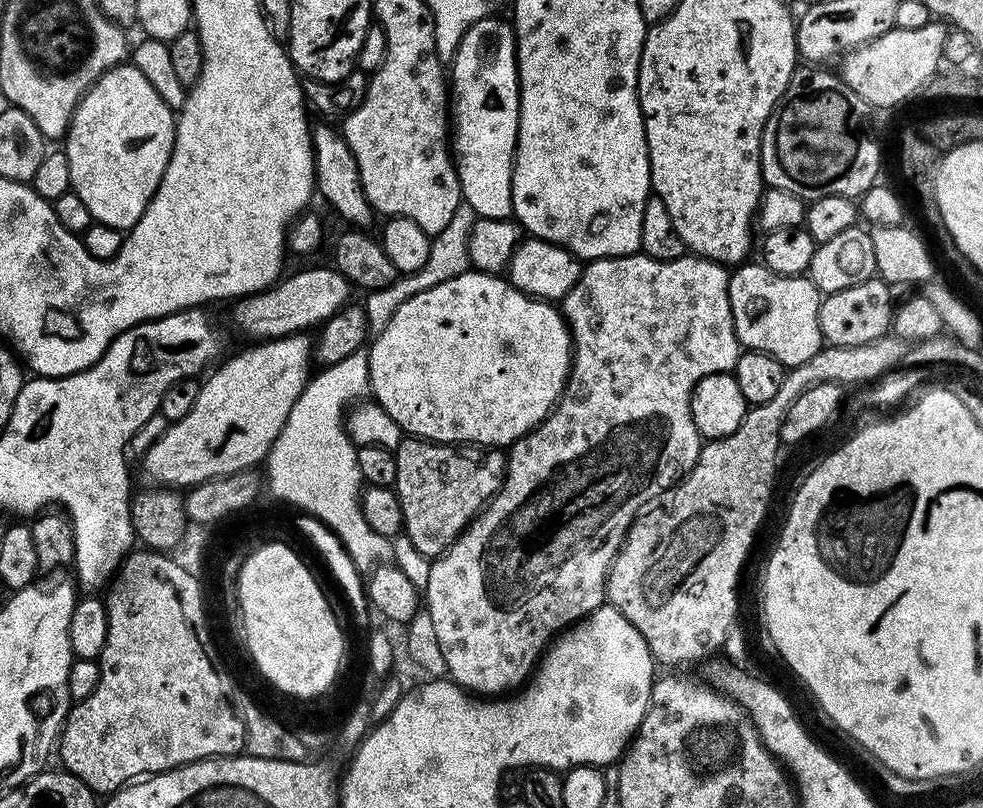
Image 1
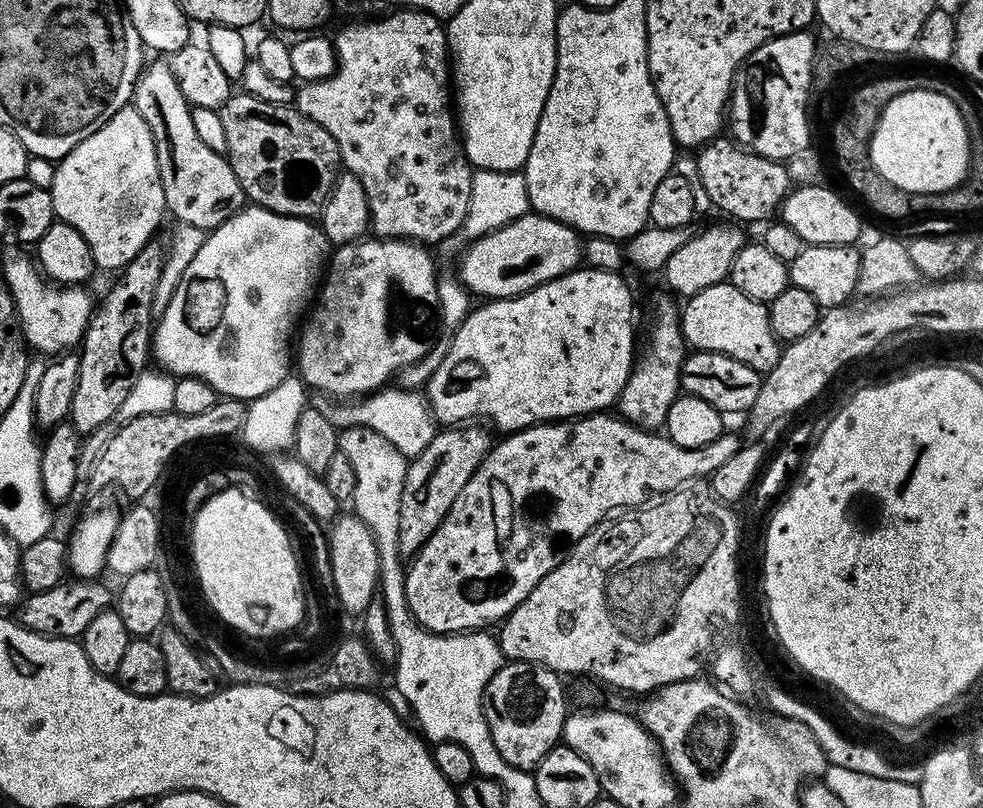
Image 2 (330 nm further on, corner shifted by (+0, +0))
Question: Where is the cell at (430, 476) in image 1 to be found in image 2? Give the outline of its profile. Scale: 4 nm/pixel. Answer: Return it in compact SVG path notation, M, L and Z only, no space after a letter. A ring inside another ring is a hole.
M603 411L570 420L533 424L531 428L524 428L520 432L505 435L501 439L504 441L501 444L499 441L493 447L492 451L478 466L475 474L466 482L462 492L458 494L458 498L455 498L454 504L450 506L450 510L445 516L445 520L430 534L429 540L421 546L415 556L411 557L410 563L407 565L404 573L406 602L410 606L412 617L423 628L431 632L451 634L469 630L484 630L492 626L488 624L499 625L528 597L530 590L534 590L534 586L538 586L538 582L542 582L542 578L546 578L546 574L550 574L550 570L556 568L556 565L560 563L562 557L571 549L572 545L577 544L583 536L588 535L605 518L611 517L621 510L632 510L643 505L647 501L644 500L647 496L653 495L652 497L655 497L657 494L677 491L689 482L700 482L696 480L702 479L703 476L704 479L710 478L714 474L714 470L718 470L718 466L722 466L728 459L734 458L734 454L738 454L738 450L742 447L742 440L739 440L732 433L732 430L726 430L717 440L709 442L707 446L683 448L678 446L678 442L674 442L666 434L661 434L656 430L638 428L635 424L629 424L627 420L616 414L613 414L613 416L608 415L612 414Z

